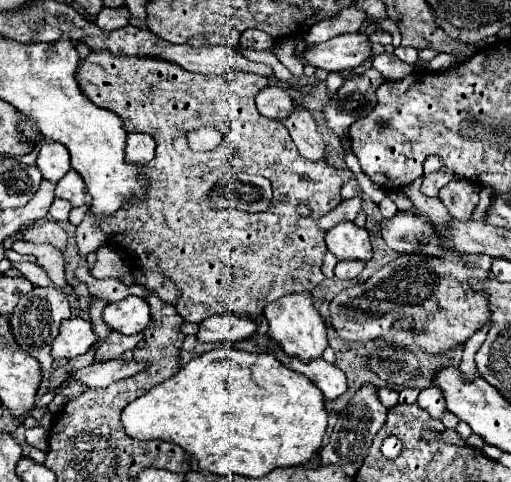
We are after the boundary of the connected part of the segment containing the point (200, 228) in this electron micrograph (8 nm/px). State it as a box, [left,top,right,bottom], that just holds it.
[78,51,342,323]

